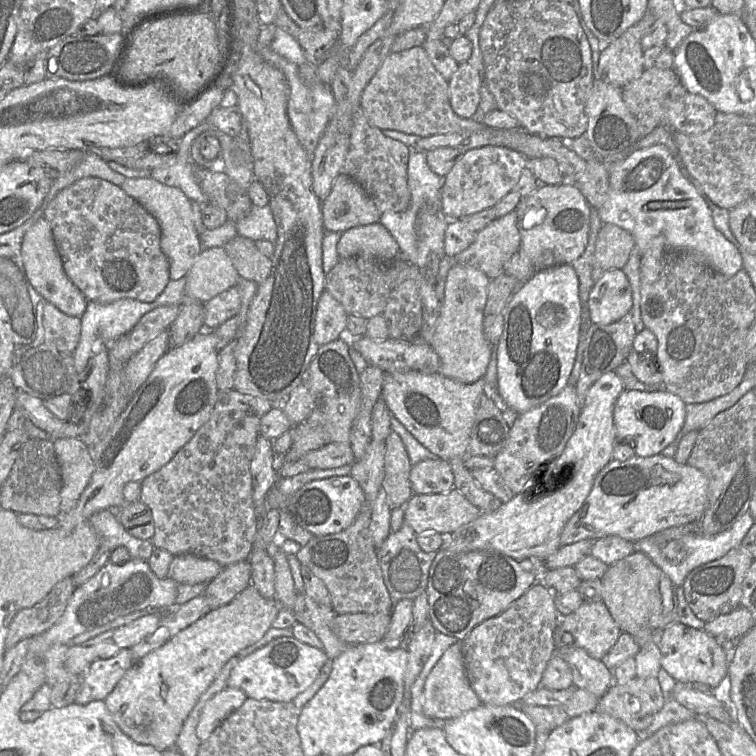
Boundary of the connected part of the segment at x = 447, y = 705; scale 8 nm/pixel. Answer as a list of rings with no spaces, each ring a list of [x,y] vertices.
[[[461,642],[451,645],[440,657],[426,678],[422,697],[423,713],[436,720],[455,718],[482,704],[467,679]]]

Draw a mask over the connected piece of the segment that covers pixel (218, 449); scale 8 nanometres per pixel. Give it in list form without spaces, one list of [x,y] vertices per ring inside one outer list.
[[[234,389],[219,390],[208,421],[166,465],[141,482],[139,501],[152,511],[155,533],[151,541],[154,548],[164,549],[173,556],[195,554],[214,560],[223,567],[248,560],[260,524],[252,498],[250,466],[259,436],[261,418],[275,405],[268,399]]]

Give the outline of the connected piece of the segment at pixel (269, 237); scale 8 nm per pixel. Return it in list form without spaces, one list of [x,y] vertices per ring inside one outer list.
[[[268,204],[264,207],[251,206],[249,214],[237,222],[238,234],[256,242],[266,240],[273,244],[277,241],[277,227]]]

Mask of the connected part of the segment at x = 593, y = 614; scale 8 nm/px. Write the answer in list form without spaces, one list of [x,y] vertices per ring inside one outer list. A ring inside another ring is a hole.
[[[584,601],[570,614],[560,617],[558,614],[554,645],[575,645],[602,660],[621,632],[602,601]]]

